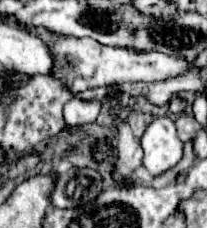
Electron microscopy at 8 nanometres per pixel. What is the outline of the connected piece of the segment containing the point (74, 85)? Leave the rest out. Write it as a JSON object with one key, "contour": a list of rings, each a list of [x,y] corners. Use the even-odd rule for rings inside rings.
{"contour":[[[30,28],[30,32],[42,36],[42,40],[48,42],[56,56],[56,66],[54,66],[54,78],[66,80],[66,86],[76,94],[86,88],[96,88],[104,84],[114,84],[114,82],[150,82],[150,80],[164,80],[170,76],[178,76],[190,68],[188,62],[166,56],[160,52],[150,52],[150,54],[134,54],[124,48],[110,48],[102,46],[100,42],[94,42],[92,38],[60,38],[54,36],[42,28]]]}

